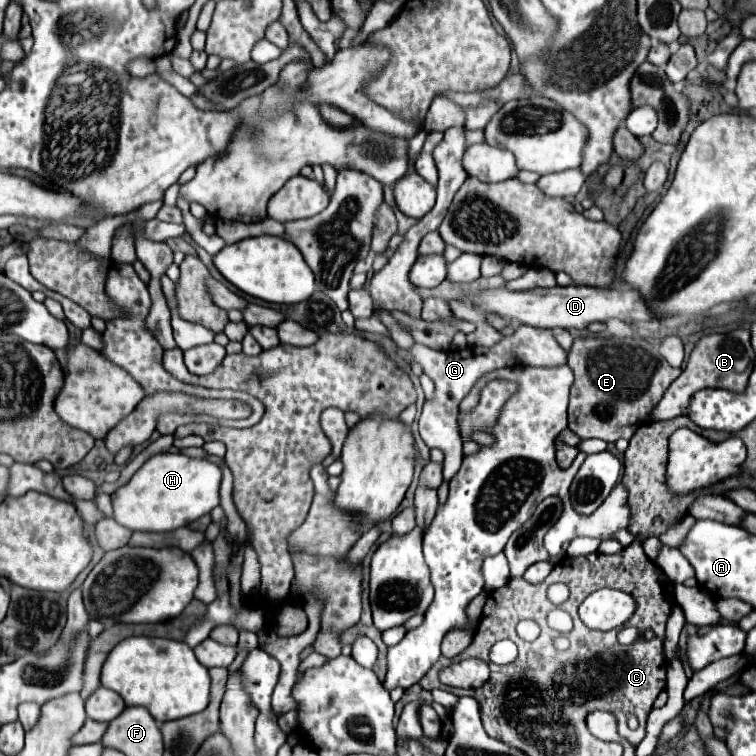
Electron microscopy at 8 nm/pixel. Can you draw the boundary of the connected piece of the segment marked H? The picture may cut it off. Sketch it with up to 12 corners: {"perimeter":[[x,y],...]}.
{"perimeter":[[154,454],[112,494],[114,520],[170,532],[218,506],[222,472]]}

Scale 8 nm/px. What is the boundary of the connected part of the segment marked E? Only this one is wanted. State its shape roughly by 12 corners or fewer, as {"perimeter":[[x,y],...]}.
{"perimeter":[[574,338],[570,424],[616,442],[682,370],[640,338]]}

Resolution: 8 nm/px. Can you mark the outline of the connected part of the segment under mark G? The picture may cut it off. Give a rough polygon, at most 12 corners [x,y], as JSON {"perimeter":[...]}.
{"perimeter":[[520,326],[492,348],[400,350],[436,386],[420,436],[444,452],[444,480],[462,464],[458,404],[506,366],[560,366],[552,330]]}

